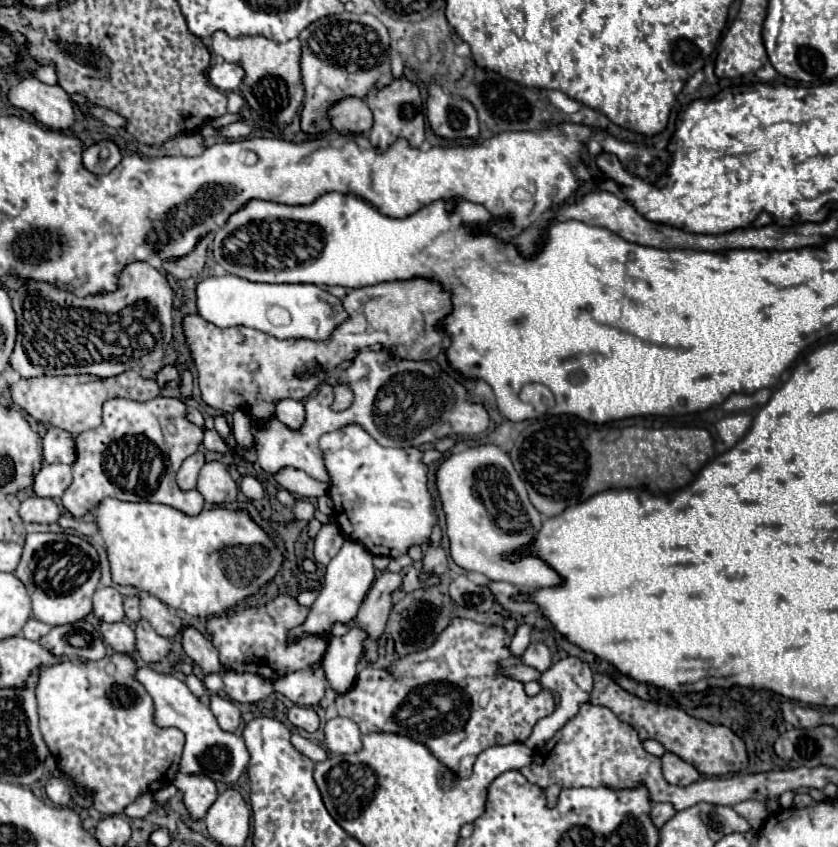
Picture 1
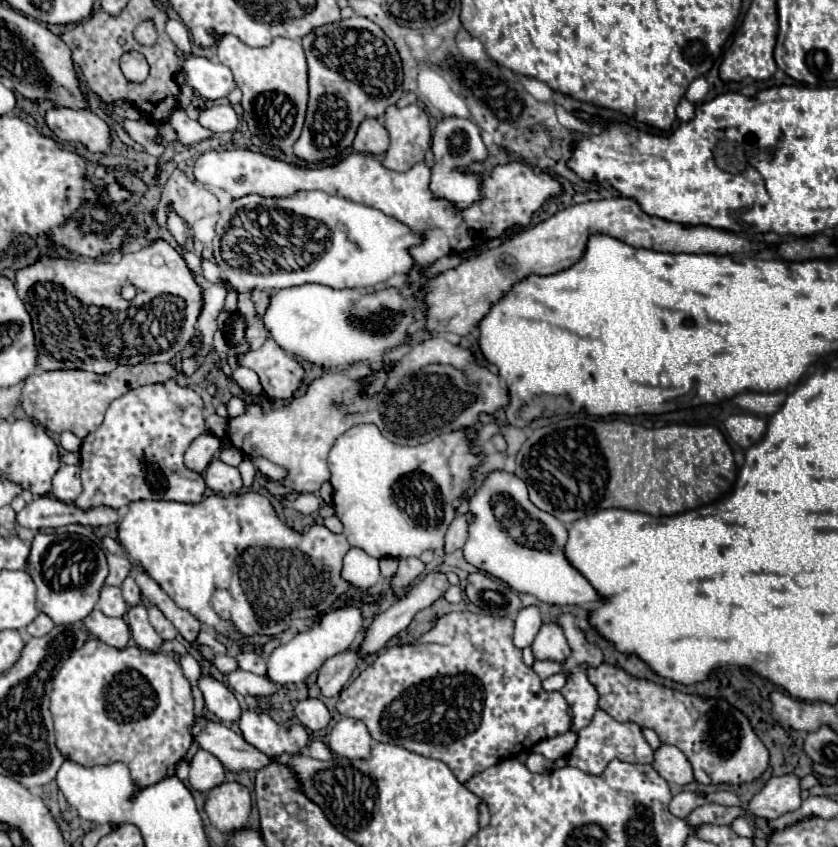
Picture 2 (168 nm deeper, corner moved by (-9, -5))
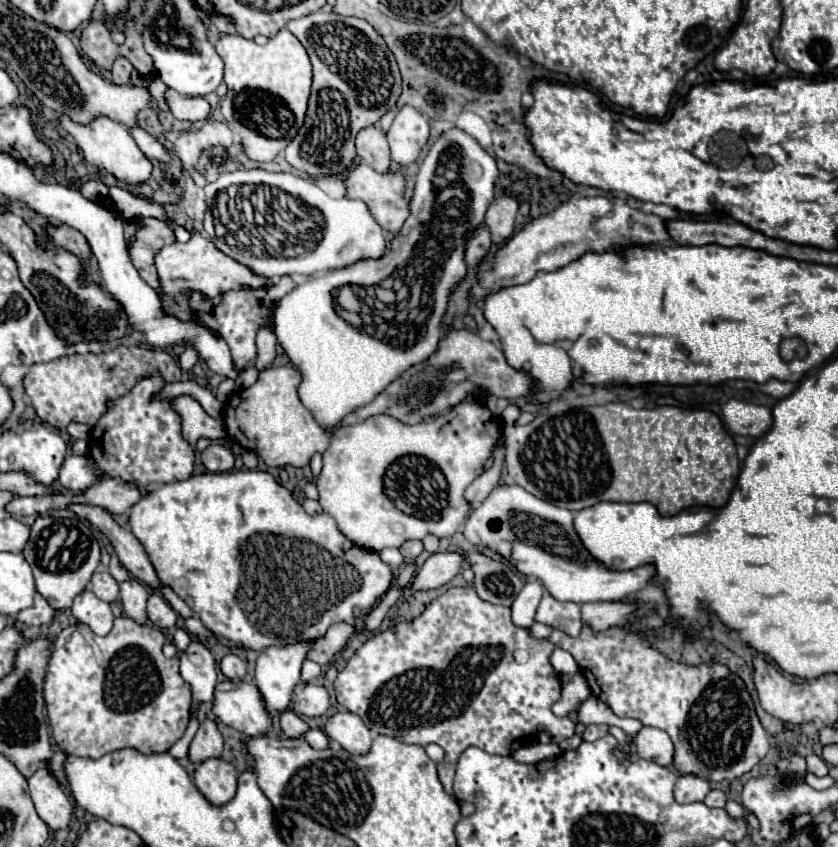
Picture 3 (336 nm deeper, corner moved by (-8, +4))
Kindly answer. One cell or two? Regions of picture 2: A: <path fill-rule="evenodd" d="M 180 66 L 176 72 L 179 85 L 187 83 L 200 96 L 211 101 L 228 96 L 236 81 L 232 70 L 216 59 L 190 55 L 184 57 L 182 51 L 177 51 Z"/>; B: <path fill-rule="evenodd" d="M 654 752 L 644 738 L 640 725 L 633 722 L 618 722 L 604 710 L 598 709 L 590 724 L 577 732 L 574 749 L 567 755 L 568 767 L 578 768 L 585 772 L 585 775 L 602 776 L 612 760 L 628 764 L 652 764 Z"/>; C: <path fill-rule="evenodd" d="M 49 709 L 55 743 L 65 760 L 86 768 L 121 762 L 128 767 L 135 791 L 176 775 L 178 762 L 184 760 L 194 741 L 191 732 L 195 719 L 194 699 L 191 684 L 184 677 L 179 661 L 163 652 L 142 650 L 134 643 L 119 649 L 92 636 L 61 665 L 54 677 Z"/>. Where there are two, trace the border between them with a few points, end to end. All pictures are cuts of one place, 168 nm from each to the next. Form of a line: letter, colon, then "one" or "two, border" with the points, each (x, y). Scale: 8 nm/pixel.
A: one
B: one
C: one

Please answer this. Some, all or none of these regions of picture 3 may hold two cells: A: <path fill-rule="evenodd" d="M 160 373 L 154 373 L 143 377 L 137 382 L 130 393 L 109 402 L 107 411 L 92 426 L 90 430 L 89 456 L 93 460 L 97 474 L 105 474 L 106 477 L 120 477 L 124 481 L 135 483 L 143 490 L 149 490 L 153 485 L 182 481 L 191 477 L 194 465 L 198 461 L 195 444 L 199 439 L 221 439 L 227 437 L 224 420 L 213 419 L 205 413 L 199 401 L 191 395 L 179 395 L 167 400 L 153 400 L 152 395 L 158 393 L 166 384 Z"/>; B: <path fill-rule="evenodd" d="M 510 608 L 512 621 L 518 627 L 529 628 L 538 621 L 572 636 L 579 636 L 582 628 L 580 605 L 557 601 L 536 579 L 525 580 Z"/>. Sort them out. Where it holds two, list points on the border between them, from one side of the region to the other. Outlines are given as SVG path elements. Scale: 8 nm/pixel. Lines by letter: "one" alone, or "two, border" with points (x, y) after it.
A: two, border (171, 399), (169, 401), (170, 406), (179, 417), (182, 436), (194, 447)
B: two, border (544, 589), (536, 607), (535, 620)

